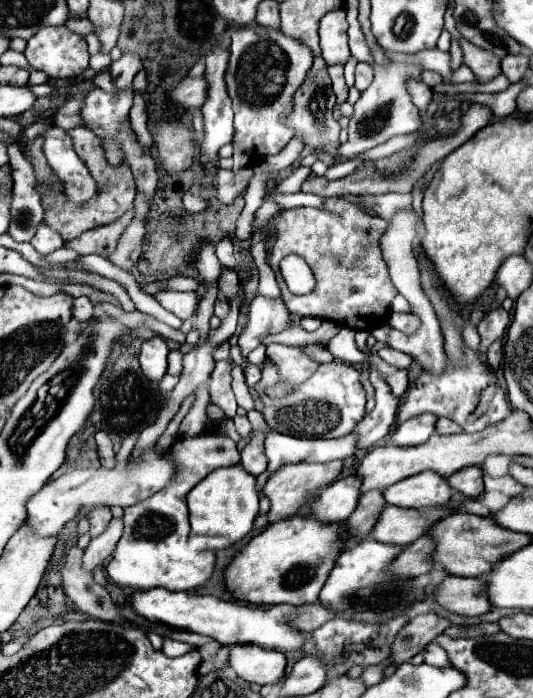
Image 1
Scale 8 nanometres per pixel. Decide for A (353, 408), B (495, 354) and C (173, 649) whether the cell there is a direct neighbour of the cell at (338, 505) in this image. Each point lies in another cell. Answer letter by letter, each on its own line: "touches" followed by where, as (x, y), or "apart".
A: apart
B: apart
C: apart

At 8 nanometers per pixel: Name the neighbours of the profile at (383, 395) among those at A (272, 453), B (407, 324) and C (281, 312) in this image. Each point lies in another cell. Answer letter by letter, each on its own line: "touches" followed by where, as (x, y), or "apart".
A: touches (357, 440)
B: apart
C: apart

